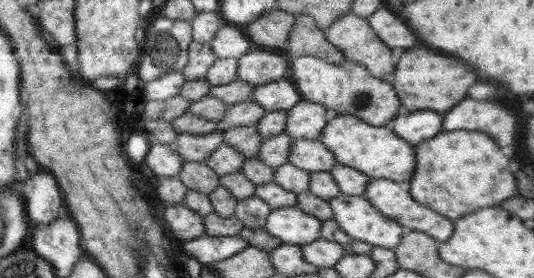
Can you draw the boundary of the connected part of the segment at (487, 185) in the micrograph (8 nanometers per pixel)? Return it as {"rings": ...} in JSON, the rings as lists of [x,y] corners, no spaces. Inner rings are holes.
{"rings":[[[442,130],[415,148],[416,170],[406,185],[410,188],[410,196],[445,218],[456,220],[476,210],[499,207],[503,200],[518,194],[510,166],[514,164],[514,158],[502,154],[498,143],[490,136],[480,132]]]}

